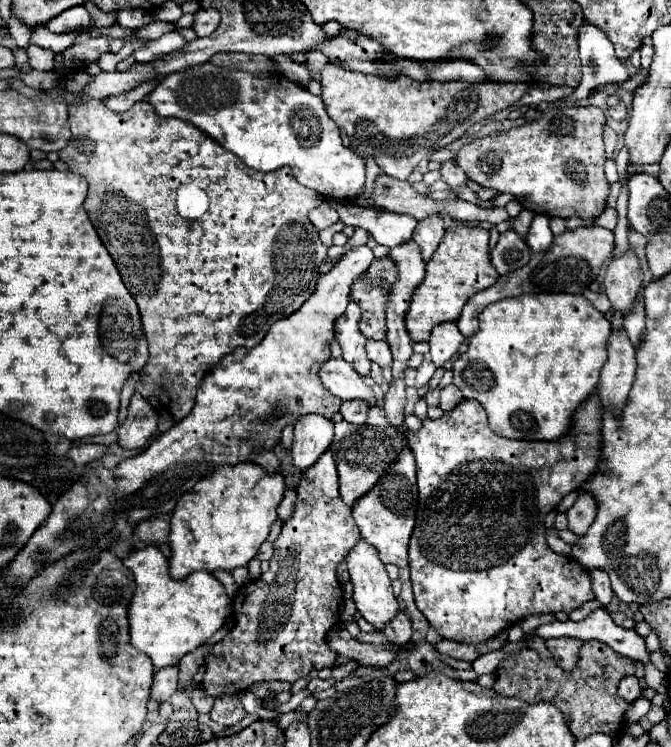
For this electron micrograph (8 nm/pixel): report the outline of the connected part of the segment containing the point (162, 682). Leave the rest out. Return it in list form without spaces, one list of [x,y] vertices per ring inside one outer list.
[[[169,666],[169,668],[157,670],[151,684],[151,698],[157,704],[161,704],[161,702],[167,702],[175,690],[177,690],[177,668]]]

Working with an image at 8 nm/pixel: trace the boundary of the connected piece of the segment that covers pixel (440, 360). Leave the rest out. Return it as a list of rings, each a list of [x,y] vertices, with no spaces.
[[[443,322],[443,324],[437,324],[431,332],[431,338],[429,338],[429,346],[431,346],[431,360],[435,362],[437,368],[441,368],[447,360],[451,360],[461,342],[465,340],[465,336],[459,332],[459,326],[455,322]]]

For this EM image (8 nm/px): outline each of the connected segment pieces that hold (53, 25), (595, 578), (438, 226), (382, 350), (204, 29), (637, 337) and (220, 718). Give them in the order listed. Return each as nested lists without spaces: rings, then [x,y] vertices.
[[[75,6],[75,8],[69,8],[67,12],[59,14],[57,18],[53,18],[47,28],[51,32],[57,32],[57,34],[63,34],[63,32],[89,32],[93,28],[93,18],[91,14],[87,12],[85,6]]]
[[[591,570],[591,582],[593,582],[593,592],[597,596],[597,600],[607,606],[613,598],[613,590],[611,590],[611,584],[609,584],[609,576],[605,576],[605,572],[601,570]]]
[[[427,216],[427,220],[421,220],[417,224],[417,228],[413,232],[413,242],[419,244],[419,248],[423,250],[425,262],[431,260],[431,256],[437,250],[443,234],[445,234],[445,226],[443,226],[441,216]]]
[[[367,340],[367,354],[373,362],[377,362],[381,368],[391,366],[391,350],[385,340]]]
[[[215,8],[199,10],[199,12],[195,14],[193,30],[195,30],[195,34],[197,34],[197,36],[211,36],[211,34],[217,30],[219,20],[221,20],[219,10],[215,10]]]
[[[637,298],[635,308],[631,308],[631,312],[627,312],[627,316],[623,316],[623,328],[629,334],[633,346],[637,348],[641,342],[641,334],[645,330],[645,310],[643,310],[641,298]]]
[[[219,696],[215,700],[215,706],[211,710],[211,720],[223,726],[235,726],[245,718],[245,710],[241,706],[241,700],[237,696]]]

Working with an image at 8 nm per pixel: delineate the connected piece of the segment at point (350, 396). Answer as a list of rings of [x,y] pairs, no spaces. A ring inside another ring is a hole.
[[[329,358],[319,372],[323,386],[339,396],[341,400],[363,400],[367,406],[377,406],[375,392],[359,378],[355,368],[347,364],[343,358]]]

